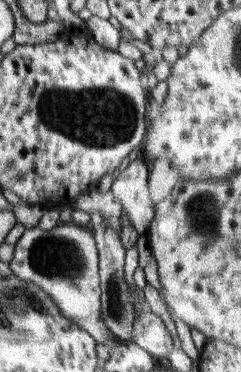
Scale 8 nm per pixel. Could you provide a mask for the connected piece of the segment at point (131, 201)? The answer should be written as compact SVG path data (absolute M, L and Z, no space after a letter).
M141 158L131 161L114 174L115 180L110 187L115 199L122 203L126 226L132 223L139 235L148 233L155 214L155 203L148 189L149 168Z

